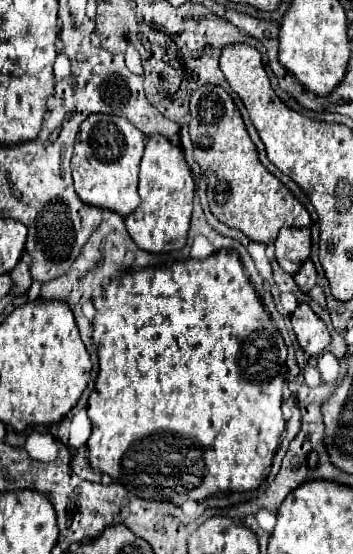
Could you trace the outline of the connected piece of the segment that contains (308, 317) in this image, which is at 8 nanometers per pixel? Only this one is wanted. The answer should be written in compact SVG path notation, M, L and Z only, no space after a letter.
M300 303L292 313L292 329L300 347L312 357L320 357L330 345L326 323L310 309L308 303Z

